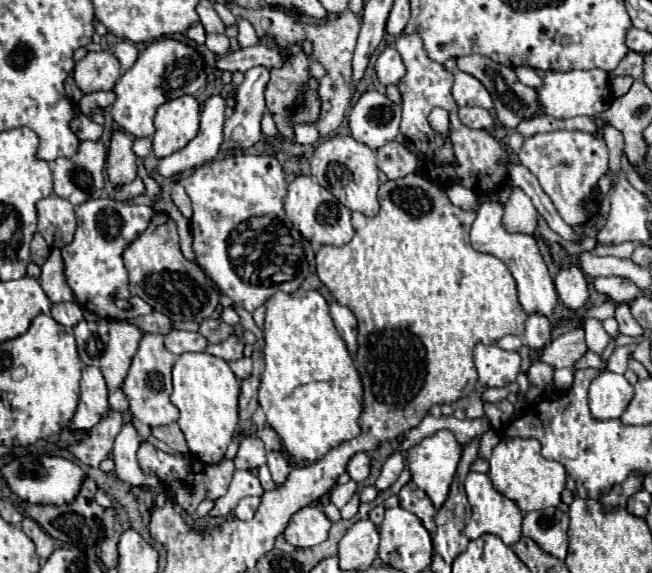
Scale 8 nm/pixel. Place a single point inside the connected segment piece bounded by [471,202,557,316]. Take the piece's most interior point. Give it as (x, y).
(536, 291)

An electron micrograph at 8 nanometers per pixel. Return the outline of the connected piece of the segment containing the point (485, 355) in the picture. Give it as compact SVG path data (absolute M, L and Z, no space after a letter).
M475 346L475 368L479 372L479 384L485 388L505 388L515 382L519 374L521 358L517 352L507 352L497 346Z

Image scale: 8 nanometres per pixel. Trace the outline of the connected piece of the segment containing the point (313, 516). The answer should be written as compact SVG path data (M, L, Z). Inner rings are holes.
M307 506L293 514L283 536L291 546L307 548L307 546L317 546L323 540L327 540L329 528L331 528L331 522L323 514L323 510L315 506Z

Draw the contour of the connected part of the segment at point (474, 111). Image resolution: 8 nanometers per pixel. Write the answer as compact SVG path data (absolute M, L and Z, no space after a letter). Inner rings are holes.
M465 106L465 108L459 108L459 118L465 126L469 128L477 128L477 130L489 130L493 128L495 120L493 116L489 114L489 110L485 108L471 108L471 106Z

